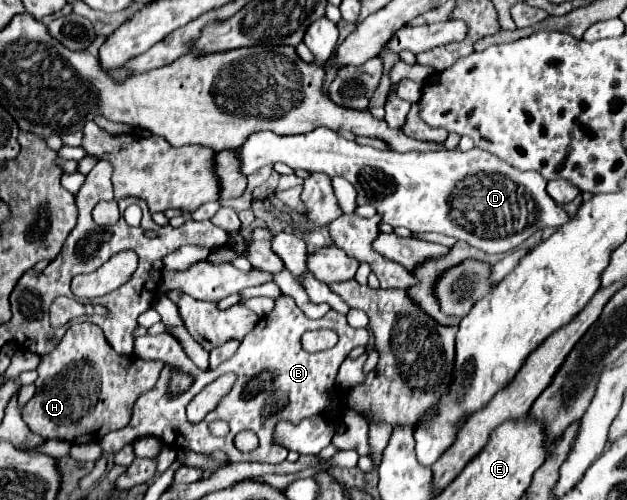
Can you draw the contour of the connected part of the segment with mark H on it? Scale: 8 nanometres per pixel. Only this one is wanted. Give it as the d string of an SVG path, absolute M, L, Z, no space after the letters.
M89 321L73 323L59 345L53 349L53 353L41 357L41 363L37 365L39 377L35 381L37 391L35 397L23 407L23 421L33 433L45 439L59 439L69 443L99 443L107 433L117 431L131 421L135 401L157 383L161 367L161 361L143 361L135 355L117 355L113 347L109 347L97 325Z

